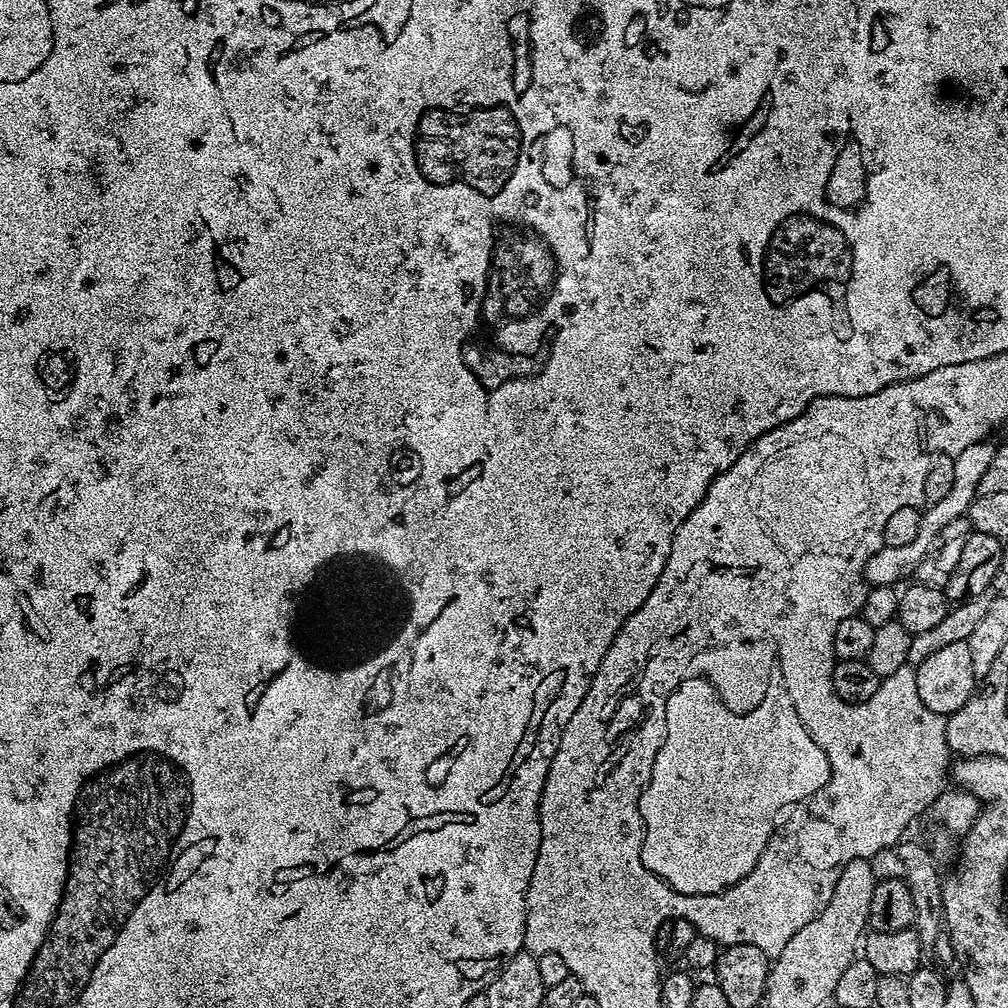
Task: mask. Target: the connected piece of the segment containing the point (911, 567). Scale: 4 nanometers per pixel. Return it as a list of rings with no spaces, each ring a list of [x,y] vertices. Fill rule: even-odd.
[[[987,439],[979,440],[974,446],[966,446],[966,450],[962,450],[954,458],[954,483],[950,485],[950,494],[946,494],[946,498],[942,498],[942,502],[928,504],[923,509],[918,538],[913,538],[911,542],[903,546],[880,548],[878,554],[874,554],[874,558],[870,558],[870,562],[866,562],[864,578],[869,585],[891,584],[896,586],[899,585],[899,580],[907,581],[915,573],[918,562],[922,562],[922,558],[926,558],[926,554],[936,546],[942,530],[946,530],[946,526],[950,526],[950,522],[954,522],[954,518],[967,513],[968,507],[978,495],[978,482],[982,480],[982,474],[986,474],[986,466],[990,466],[990,460],[996,453],[995,447],[988,443]]]

